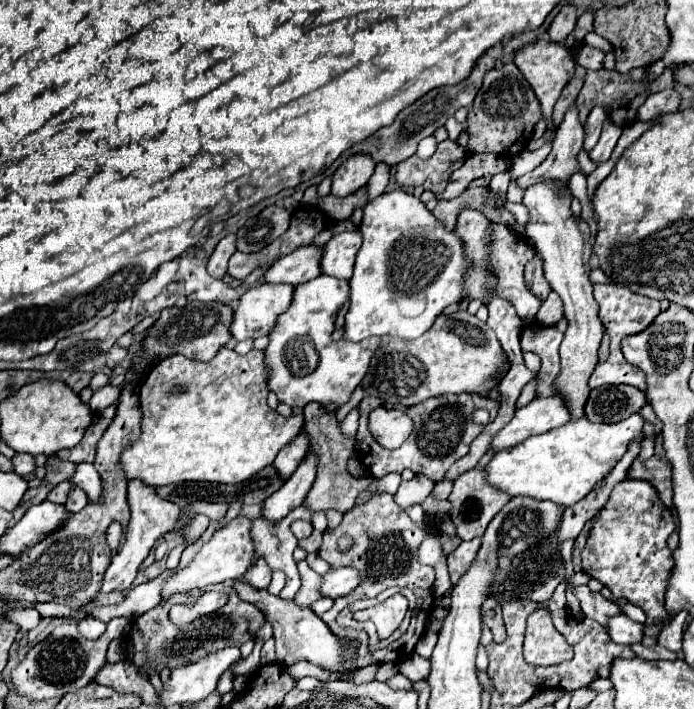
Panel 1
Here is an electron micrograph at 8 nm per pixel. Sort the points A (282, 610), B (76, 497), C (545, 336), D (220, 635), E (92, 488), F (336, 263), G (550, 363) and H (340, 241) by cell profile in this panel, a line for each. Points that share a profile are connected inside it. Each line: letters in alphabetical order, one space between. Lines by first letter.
A
B
C G
D
E
F H

